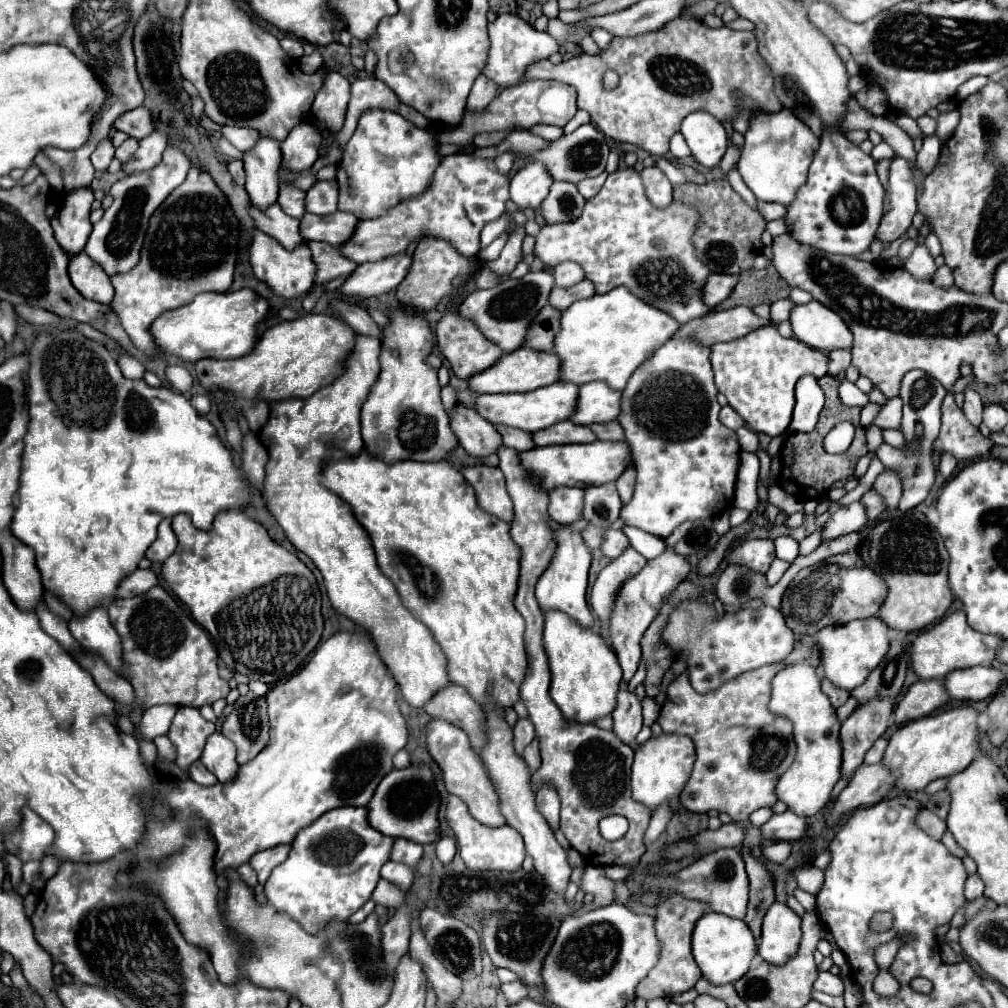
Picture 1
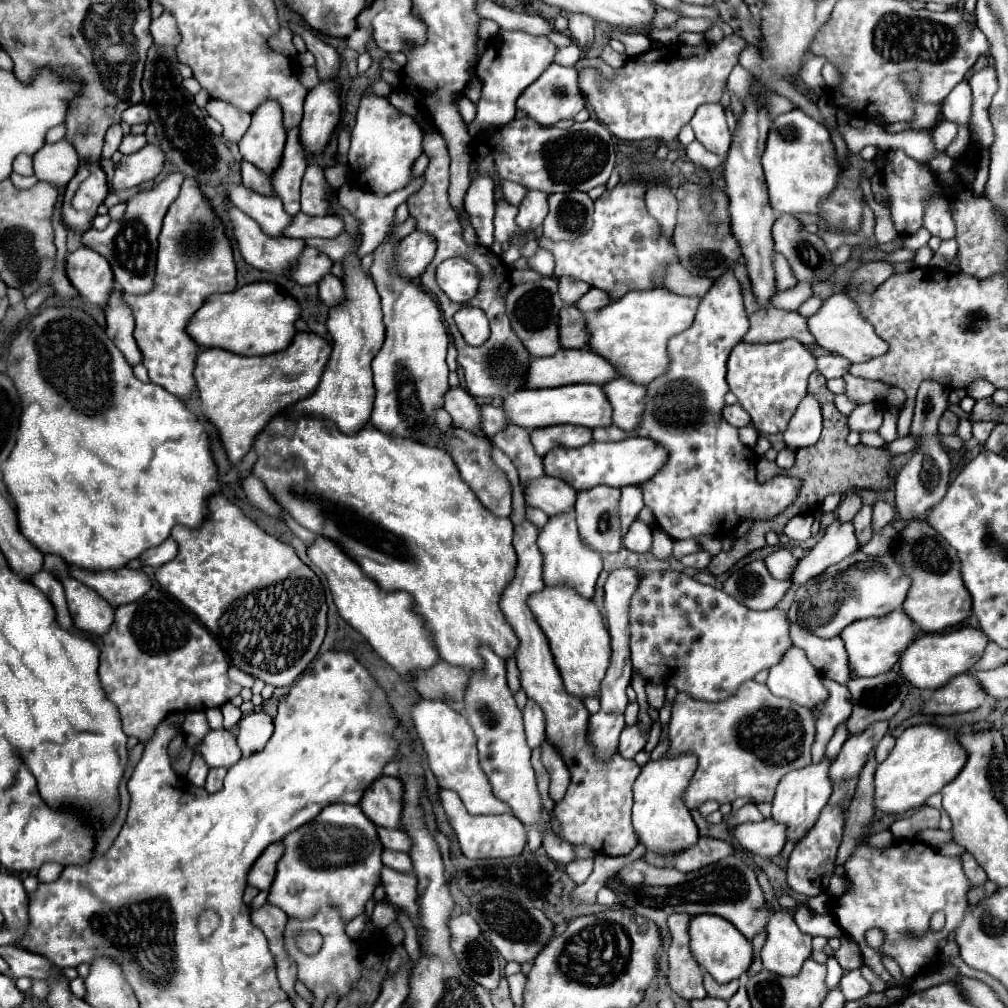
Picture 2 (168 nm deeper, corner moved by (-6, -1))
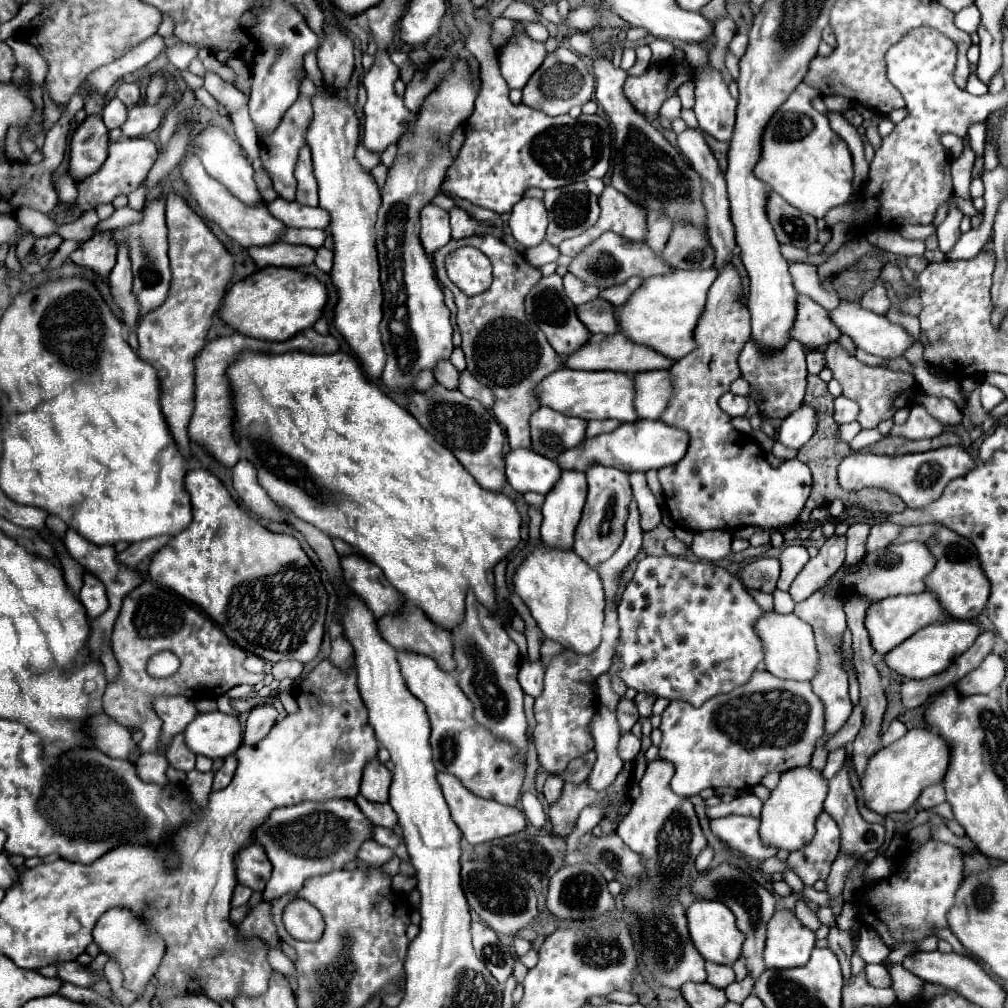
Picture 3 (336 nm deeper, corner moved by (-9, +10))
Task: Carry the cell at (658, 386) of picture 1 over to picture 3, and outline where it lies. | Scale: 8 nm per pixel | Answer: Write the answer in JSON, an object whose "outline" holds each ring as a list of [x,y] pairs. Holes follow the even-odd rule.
{"outline":[[[687,128],[677,134],[677,144],[703,180],[703,204],[707,208],[707,228],[711,246],[717,254],[715,268],[719,270],[719,276],[709,290],[707,308],[695,330],[697,348],[669,368],[675,392],[661,420],[669,426],[687,430],[691,442],[683,460],[659,470],[659,482],[663,486],[671,518],[685,530],[705,532],[733,530],[743,526],[789,526],[799,520],[799,512],[803,510],[803,504],[811,492],[811,470],[797,458],[773,468],[765,460],[763,450],[755,448],[757,444],[751,438],[741,434],[739,442],[739,434],[731,426],[731,418],[723,414],[717,404],[719,398],[729,392],[729,384],[741,376],[737,358],[751,336],[751,320],[749,310],[741,300],[737,300],[741,278],[731,266],[735,228],[729,216],[725,178],[699,128]]]}

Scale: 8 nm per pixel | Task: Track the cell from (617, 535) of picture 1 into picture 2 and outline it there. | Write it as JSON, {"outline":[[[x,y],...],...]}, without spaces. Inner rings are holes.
{"outline":[[[634,521],[628,533],[622,537],[622,545],[634,553],[646,553],[652,545],[652,531],[648,525]]]}

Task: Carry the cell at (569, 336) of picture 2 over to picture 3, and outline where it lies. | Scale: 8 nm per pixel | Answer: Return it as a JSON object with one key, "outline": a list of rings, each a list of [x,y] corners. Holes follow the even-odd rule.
{"outline":[[[597,298],[593,302],[577,306],[577,316],[593,334],[597,334],[597,332],[601,332],[601,334],[619,332],[619,324],[615,322],[615,306],[611,306],[603,298]]]}

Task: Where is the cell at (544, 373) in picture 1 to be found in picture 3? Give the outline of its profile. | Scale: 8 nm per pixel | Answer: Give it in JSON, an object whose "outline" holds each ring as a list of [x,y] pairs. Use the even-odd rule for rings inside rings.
{"outline":[[[623,332],[617,334],[593,334],[591,340],[567,356],[567,366],[575,370],[615,370],[615,372],[625,372],[625,374],[637,374],[645,370],[665,370],[673,360],[667,360],[665,356],[659,356],[659,352],[651,352],[651,348],[643,348],[643,344],[633,344],[633,340],[627,340]]]}

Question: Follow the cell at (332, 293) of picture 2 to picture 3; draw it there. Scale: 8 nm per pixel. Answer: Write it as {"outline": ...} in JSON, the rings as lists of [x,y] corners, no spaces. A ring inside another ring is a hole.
{"outline":[[[317,248],[317,256],[315,256],[315,264],[321,268],[321,270],[327,270],[331,272],[331,266],[333,266],[333,252],[329,248]]]}

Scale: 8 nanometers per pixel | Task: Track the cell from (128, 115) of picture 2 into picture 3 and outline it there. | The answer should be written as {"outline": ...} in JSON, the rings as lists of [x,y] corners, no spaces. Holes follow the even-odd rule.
{"outline":[[[127,82],[117,88],[115,96],[117,96],[125,106],[135,106],[135,104],[139,102],[139,98],[141,98],[139,86],[137,86],[137,84],[127,84]]]}

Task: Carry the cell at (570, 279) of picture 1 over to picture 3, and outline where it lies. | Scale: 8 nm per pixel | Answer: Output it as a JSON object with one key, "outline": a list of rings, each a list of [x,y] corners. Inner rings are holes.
{"outline":[[[569,272],[565,274],[563,284],[565,284],[565,294],[567,294],[567,298],[569,298],[575,306],[587,304],[587,302],[591,302],[591,300],[595,300],[595,298],[599,296],[599,290],[597,290],[595,286],[589,286],[589,284],[585,284],[585,282],[581,282],[581,280],[575,280],[575,276],[569,274]]]}

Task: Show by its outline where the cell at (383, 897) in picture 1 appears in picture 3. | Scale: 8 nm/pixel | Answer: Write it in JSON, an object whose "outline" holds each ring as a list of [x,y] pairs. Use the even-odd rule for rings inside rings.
{"outline":[[[367,840],[367,842],[361,844],[357,856],[359,856],[367,866],[373,866],[373,864],[387,864],[393,854],[391,854],[391,848],[381,846],[381,844],[377,844],[375,840]]]}

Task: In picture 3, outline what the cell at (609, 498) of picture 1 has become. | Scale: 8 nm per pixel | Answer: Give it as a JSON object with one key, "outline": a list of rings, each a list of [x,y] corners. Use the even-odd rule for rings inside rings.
{"outline":[[[593,464],[587,468],[587,482],[589,482],[589,494],[587,494],[581,522],[575,530],[573,550],[591,568],[597,568],[601,562],[609,560],[613,556],[613,552],[619,548],[619,544],[623,542],[627,508],[629,508],[629,502],[633,500],[633,494],[631,494],[631,484],[629,484],[627,472],[617,470],[617,468]]]}

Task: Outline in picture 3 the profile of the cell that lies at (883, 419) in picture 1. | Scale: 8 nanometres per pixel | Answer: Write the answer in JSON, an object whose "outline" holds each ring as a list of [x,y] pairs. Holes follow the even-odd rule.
{"outline":[[[839,396],[835,398],[835,412],[833,412],[833,418],[837,424],[847,424],[847,422],[853,422],[859,414],[859,406],[845,398],[845,396]]]}

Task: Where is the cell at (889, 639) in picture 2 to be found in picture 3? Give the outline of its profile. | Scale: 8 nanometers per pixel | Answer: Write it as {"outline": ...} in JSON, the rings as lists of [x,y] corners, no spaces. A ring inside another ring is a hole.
{"outline":[[[921,592],[921,594],[913,594],[913,596],[893,596],[893,598],[885,598],[879,602],[873,602],[867,618],[865,618],[865,626],[867,632],[871,636],[871,644],[877,650],[877,654],[887,654],[891,652],[895,646],[899,646],[903,640],[907,640],[909,636],[913,636],[917,630],[939,622],[945,616],[945,608],[939,604],[939,598],[933,592]]]}

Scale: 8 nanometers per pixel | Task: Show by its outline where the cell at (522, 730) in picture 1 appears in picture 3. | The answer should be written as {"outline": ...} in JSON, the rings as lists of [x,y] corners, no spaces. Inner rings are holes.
{"outline":[[[525,658],[521,662],[521,668],[519,668],[519,684],[521,688],[537,698],[541,692],[543,692],[543,674],[545,674],[545,666],[541,660],[537,662],[531,662],[529,658]]]}

